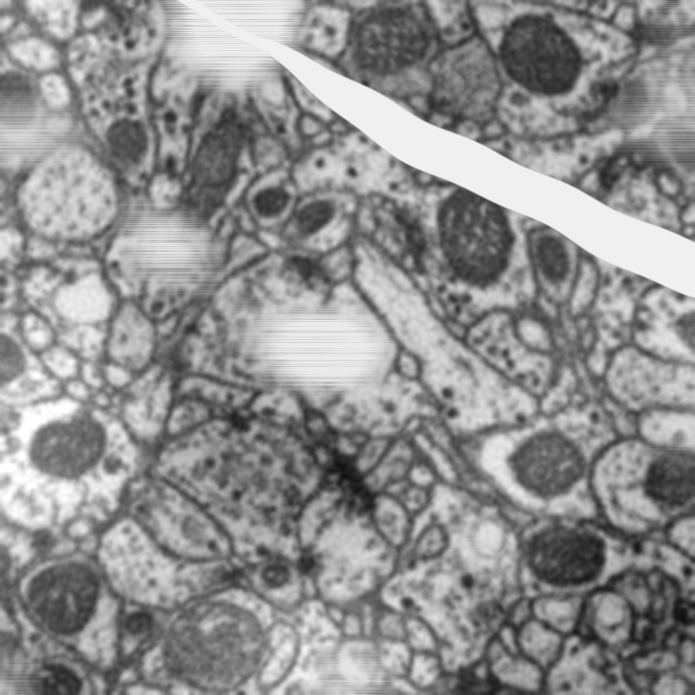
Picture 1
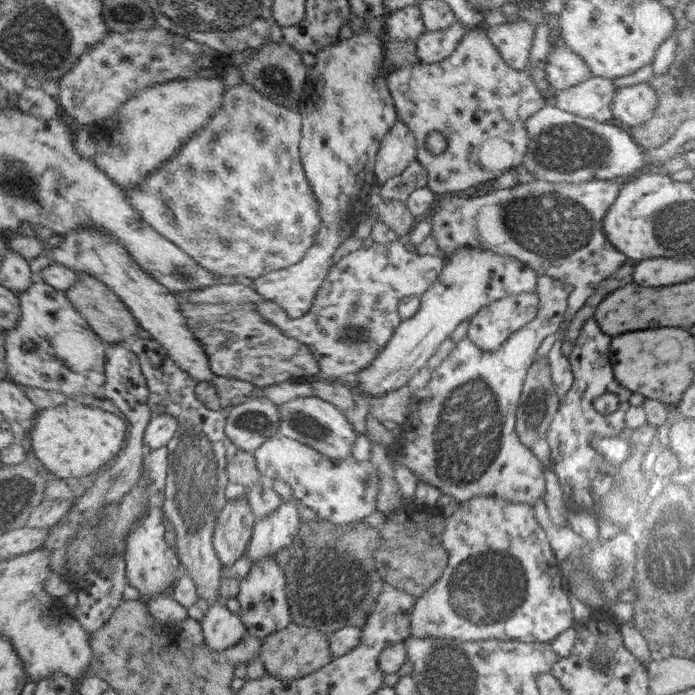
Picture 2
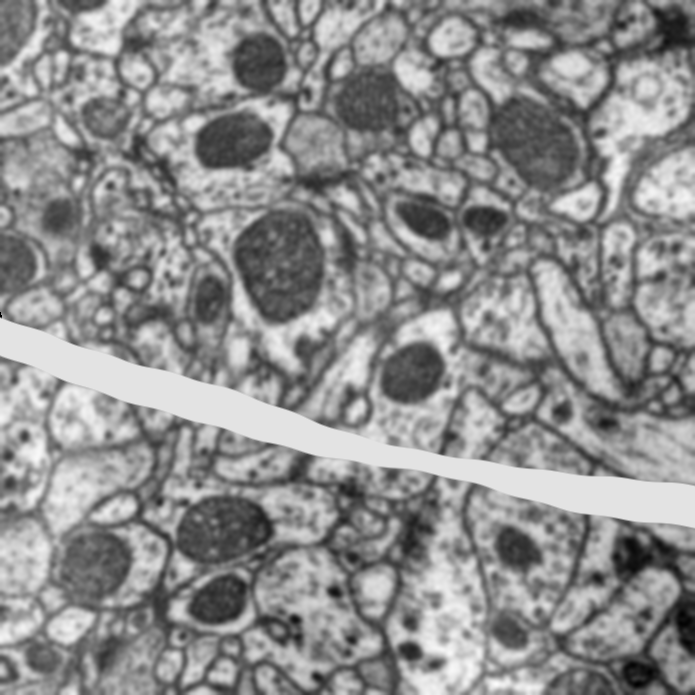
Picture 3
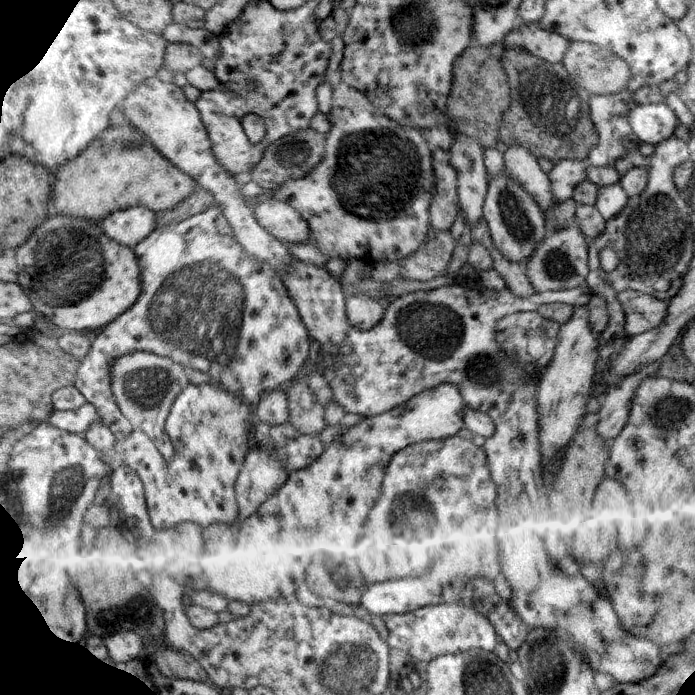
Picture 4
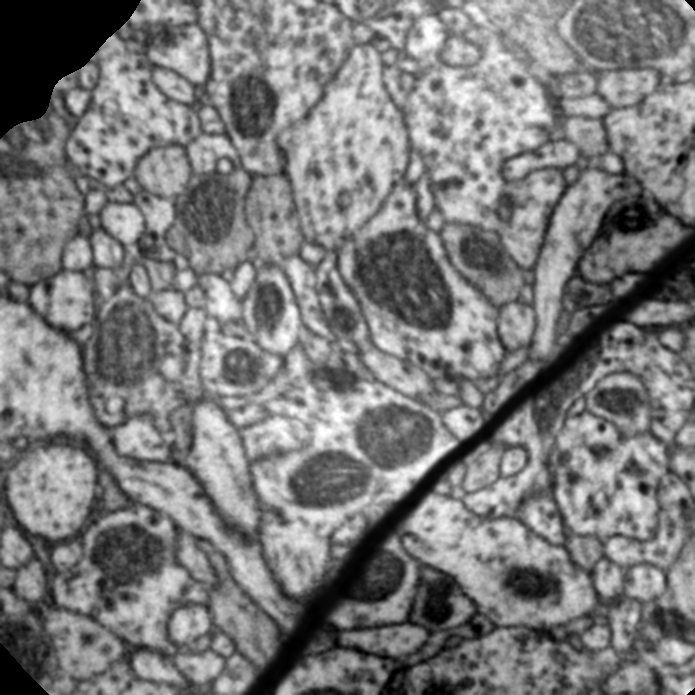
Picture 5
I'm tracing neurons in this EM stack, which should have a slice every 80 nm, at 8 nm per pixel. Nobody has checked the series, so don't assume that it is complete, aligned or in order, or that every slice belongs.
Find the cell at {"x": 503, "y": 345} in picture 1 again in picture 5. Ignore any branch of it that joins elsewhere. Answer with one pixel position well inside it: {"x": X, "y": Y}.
{"x": 517, "y": 323}

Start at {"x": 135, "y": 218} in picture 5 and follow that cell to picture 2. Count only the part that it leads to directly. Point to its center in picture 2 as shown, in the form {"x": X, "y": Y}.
{"x": 220, "y": 628}

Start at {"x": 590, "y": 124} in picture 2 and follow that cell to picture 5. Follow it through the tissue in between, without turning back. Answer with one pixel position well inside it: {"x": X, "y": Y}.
{"x": 621, "y": 398}

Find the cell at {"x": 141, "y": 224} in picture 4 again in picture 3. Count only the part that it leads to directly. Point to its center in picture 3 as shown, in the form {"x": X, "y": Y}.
{"x": 121, "y": 509}

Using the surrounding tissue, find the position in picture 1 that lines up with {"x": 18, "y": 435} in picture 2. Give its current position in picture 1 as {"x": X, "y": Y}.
{"x": 14, "y": 195}

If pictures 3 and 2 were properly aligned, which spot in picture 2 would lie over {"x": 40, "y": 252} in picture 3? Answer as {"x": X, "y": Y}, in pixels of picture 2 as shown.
{"x": 694, "y": 508}

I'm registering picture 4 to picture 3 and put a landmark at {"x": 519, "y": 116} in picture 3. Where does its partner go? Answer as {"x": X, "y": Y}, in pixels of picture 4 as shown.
{"x": 656, "y": 214}

